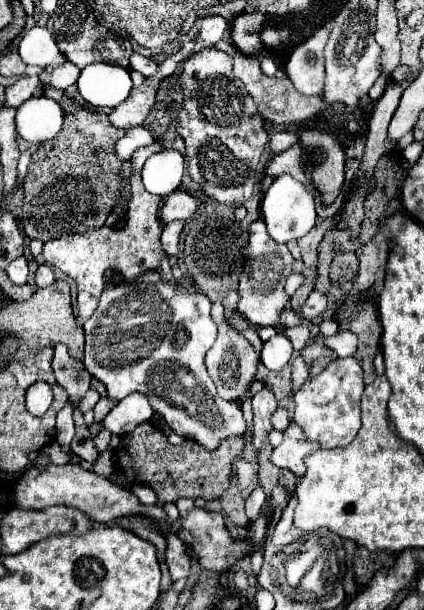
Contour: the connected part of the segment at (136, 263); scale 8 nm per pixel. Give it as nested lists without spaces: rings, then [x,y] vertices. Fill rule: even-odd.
[[[155,142],[147,148],[139,148],[131,156],[131,166],[135,170],[131,178],[131,200],[129,200],[129,210],[127,210],[127,222],[123,228],[97,228],[93,232],[85,234],[69,234],[61,236],[57,240],[51,240],[43,246],[43,258],[49,266],[59,268],[63,274],[71,276],[79,288],[79,320],[77,326],[81,328],[91,314],[97,310],[99,298],[105,288],[105,273],[109,268],[119,270],[127,280],[135,280],[135,276],[157,270],[161,258],[165,256],[159,236],[161,236],[161,222],[159,222],[159,206],[161,206],[161,196],[153,196],[143,188],[141,182],[141,168],[145,160],[163,150],[165,146],[161,142]]]

